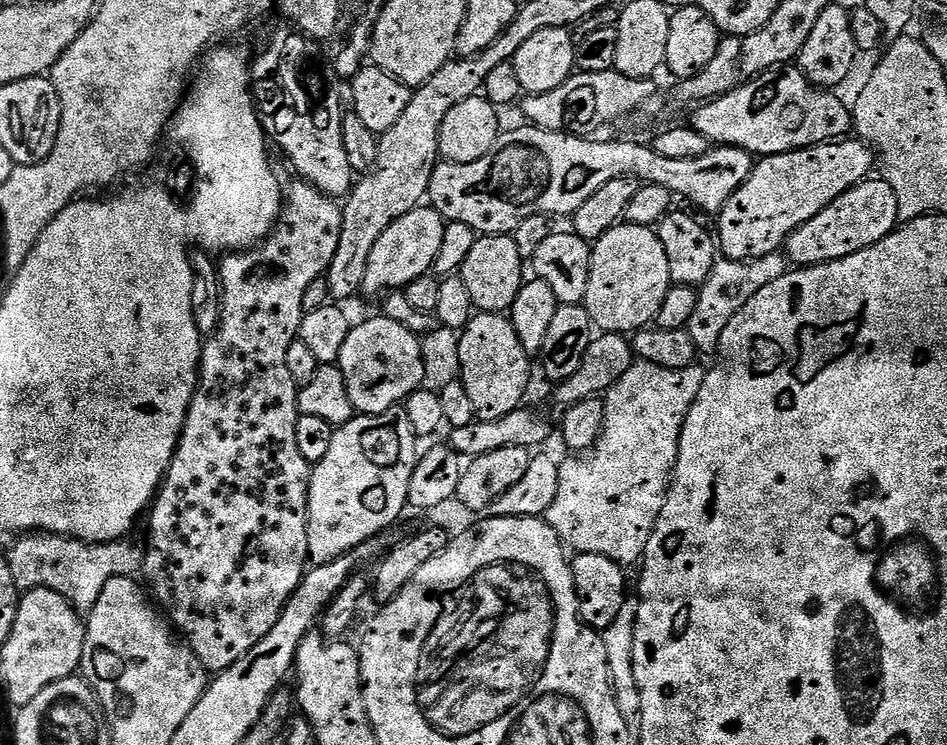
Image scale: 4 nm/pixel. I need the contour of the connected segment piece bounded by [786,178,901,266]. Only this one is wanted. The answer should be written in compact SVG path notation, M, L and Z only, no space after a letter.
M872 179L861 180L830 206L822 209L810 222L792 231L786 241L786 256L793 265L811 266L827 264L829 260L841 260L863 248L869 248L871 244L877 244L882 238L896 231L901 223L898 198L885 180Z

